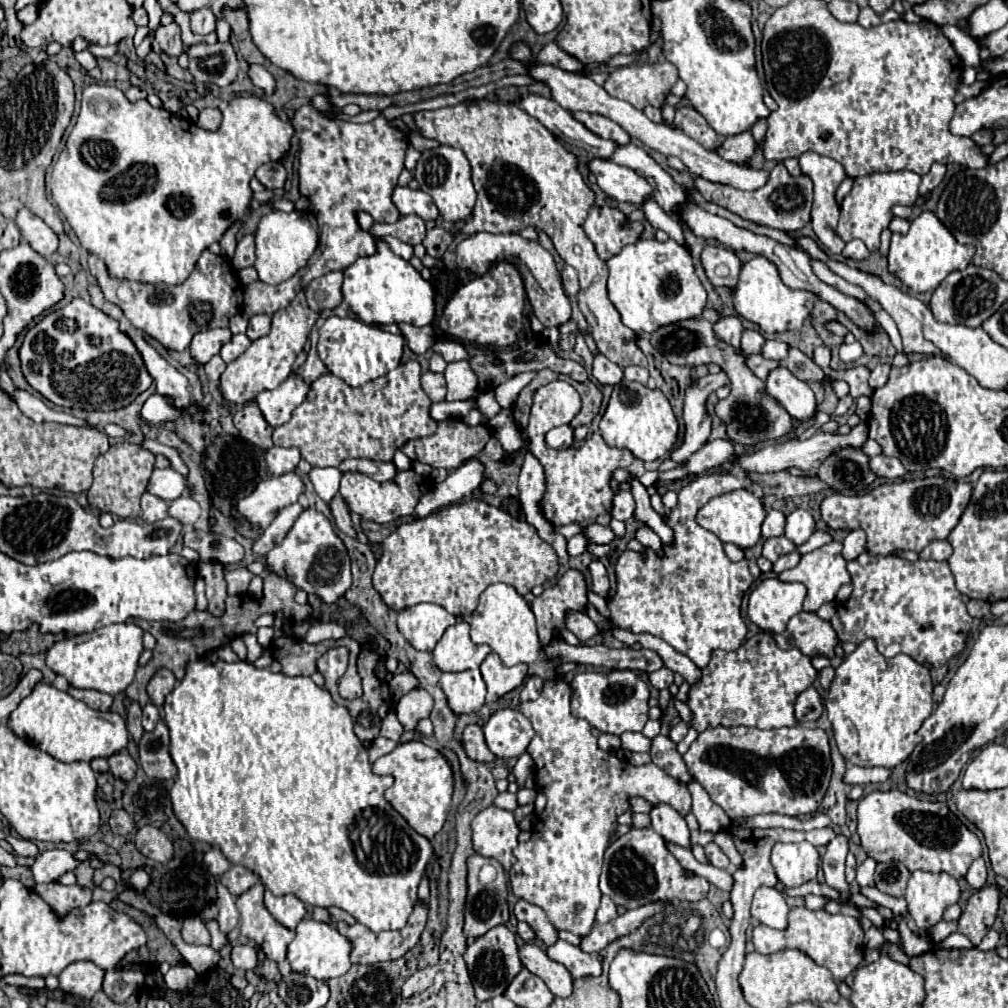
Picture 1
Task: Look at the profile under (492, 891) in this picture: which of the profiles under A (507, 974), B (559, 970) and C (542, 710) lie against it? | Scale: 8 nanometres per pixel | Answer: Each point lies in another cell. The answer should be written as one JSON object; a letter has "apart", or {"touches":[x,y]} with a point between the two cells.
{"A":{"touches":[486,930]},"B":"apart","C":{"touches":[508,879]}}

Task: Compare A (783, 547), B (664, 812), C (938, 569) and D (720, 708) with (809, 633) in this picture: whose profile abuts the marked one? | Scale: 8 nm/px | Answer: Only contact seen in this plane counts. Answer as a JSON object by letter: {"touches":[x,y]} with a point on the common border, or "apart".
{"A":"apart","B":"apart","C":{"touches":[834,631]},"D":{"touches":[789,648]}}

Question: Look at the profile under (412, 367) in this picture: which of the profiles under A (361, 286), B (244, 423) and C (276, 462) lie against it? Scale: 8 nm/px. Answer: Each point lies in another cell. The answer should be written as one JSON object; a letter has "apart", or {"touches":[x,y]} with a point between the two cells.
{"A":"apart","B":{"touches":[271,437]},"C":{"touches":[290,446]}}

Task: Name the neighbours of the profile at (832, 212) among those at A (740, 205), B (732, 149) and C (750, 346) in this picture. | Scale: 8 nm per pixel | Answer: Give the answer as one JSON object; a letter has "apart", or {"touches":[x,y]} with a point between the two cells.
{"A":{"touches":[812,195]},"B":"apart","C":"apart"}

